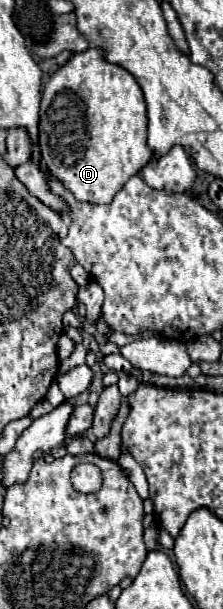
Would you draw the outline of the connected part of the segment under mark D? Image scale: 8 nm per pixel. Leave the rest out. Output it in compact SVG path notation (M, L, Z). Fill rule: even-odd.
M100 48L74 54L52 74L42 92L38 130L42 162L80 202L110 204L128 178L138 174L152 160L152 150L146 144L146 102L142 90L132 76L124 76L124 68L104 62L104 52Z

